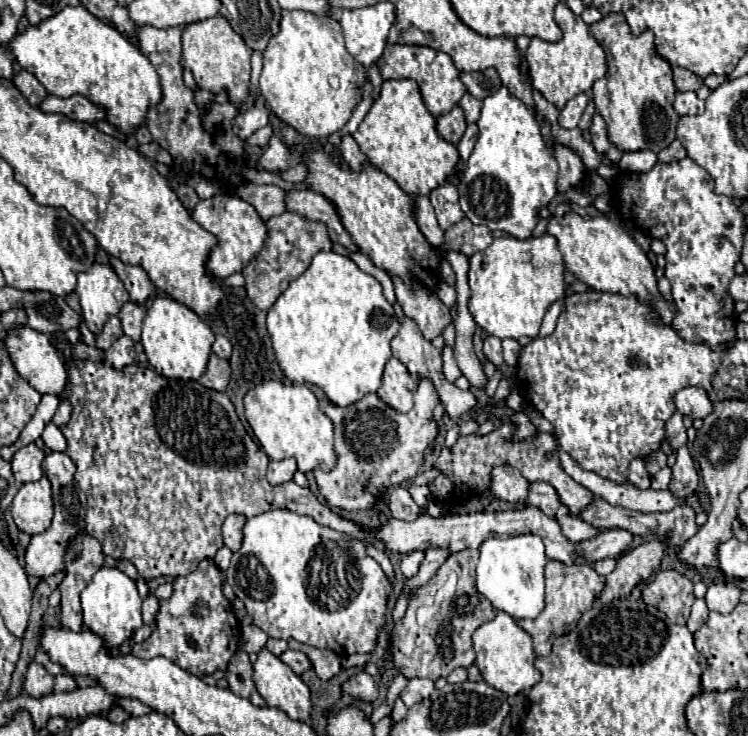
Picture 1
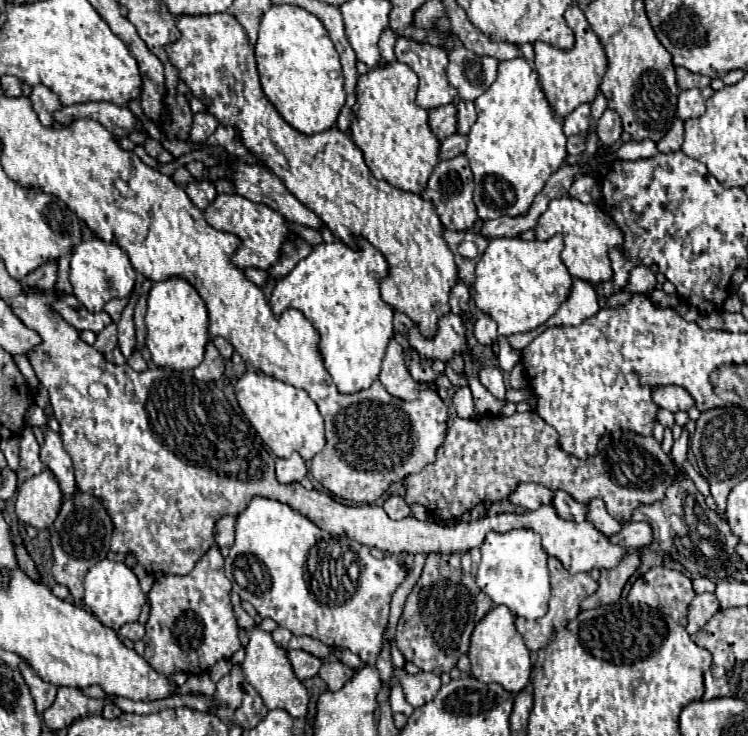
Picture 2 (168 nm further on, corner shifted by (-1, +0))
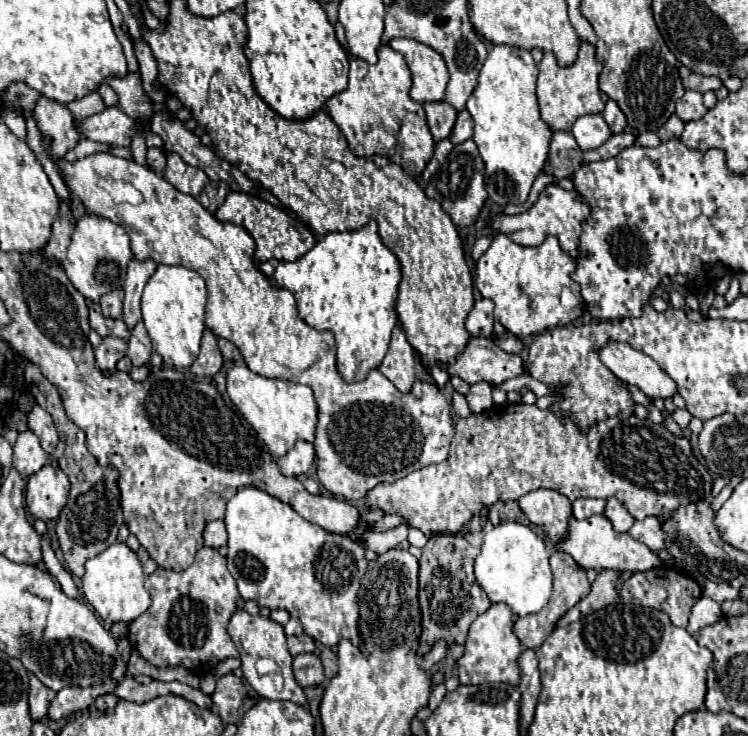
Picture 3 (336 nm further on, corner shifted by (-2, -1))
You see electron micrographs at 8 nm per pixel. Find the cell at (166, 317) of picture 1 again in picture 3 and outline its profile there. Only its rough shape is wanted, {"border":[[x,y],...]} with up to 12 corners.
{"border":[[158,265],[142,293],[142,321],[166,365],[198,357],[206,283]]}

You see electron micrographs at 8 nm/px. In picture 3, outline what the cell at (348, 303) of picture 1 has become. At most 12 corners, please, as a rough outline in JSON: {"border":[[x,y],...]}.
{"border":[[374,223],[328,233],[274,283],[364,379],[398,323],[400,261]]}

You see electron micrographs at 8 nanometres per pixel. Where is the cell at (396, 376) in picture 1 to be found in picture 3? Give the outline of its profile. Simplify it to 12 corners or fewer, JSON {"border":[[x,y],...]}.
{"border":[[402,325],[378,367],[398,391],[416,381],[416,357]]}

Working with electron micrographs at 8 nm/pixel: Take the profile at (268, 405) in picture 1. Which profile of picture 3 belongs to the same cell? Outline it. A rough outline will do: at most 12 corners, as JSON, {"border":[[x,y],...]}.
{"border":[[236,365],[226,393],[272,457],[314,441],[308,385]]}

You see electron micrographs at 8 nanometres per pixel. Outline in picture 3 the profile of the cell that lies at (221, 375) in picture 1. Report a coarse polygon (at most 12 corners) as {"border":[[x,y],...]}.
{"border":[[204,329],[200,355],[190,369],[212,377],[222,367],[218,339]]}

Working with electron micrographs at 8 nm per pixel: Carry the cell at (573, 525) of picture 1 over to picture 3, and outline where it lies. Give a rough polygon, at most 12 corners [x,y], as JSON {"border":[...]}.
{"border":[[616,497],[608,499],[604,515],[618,533],[636,521]]}

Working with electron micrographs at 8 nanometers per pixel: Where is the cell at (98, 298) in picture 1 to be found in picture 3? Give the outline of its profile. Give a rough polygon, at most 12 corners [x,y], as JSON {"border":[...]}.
{"border":[[84,213],[62,267],[90,301],[122,287],[126,229]]}

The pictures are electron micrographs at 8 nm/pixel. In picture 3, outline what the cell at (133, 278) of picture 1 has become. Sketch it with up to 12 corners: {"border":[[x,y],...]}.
{"border":[[142,321],[132,329],[128,353],[134,367],[148,365],[152,343]]}

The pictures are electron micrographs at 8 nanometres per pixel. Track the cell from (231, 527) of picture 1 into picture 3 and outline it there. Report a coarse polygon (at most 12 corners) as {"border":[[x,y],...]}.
{"border":[[210,521],[204,527],[204,545],[226,545],[224,521]]}

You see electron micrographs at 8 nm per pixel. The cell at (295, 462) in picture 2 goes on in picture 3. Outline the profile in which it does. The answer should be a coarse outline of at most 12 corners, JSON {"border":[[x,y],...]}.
{"border":[[296,441],[278,467],[284,475],[298,477],[312,467],[312,443]]}

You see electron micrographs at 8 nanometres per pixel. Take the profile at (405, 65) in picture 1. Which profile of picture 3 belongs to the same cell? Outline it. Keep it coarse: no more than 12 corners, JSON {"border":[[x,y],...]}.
{"border":[[392,39],[412,73],[410,97],[442,101],[448,69],[416,39]]}

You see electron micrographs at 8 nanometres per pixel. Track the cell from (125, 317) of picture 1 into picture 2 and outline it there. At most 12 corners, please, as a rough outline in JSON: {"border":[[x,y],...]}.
{"border":[[113,298],[103,310],[113,318],[121,318],[127,298]]}

